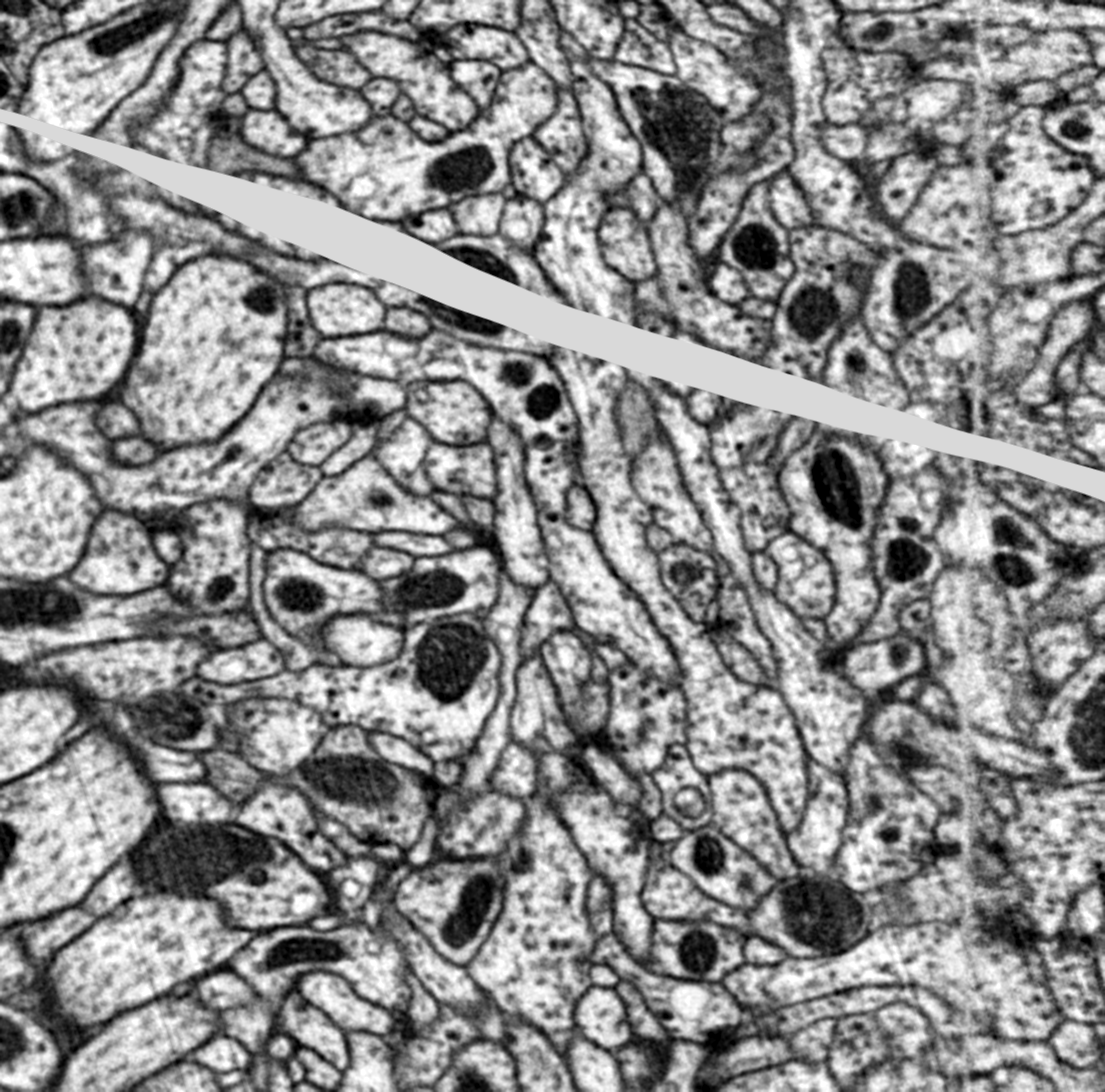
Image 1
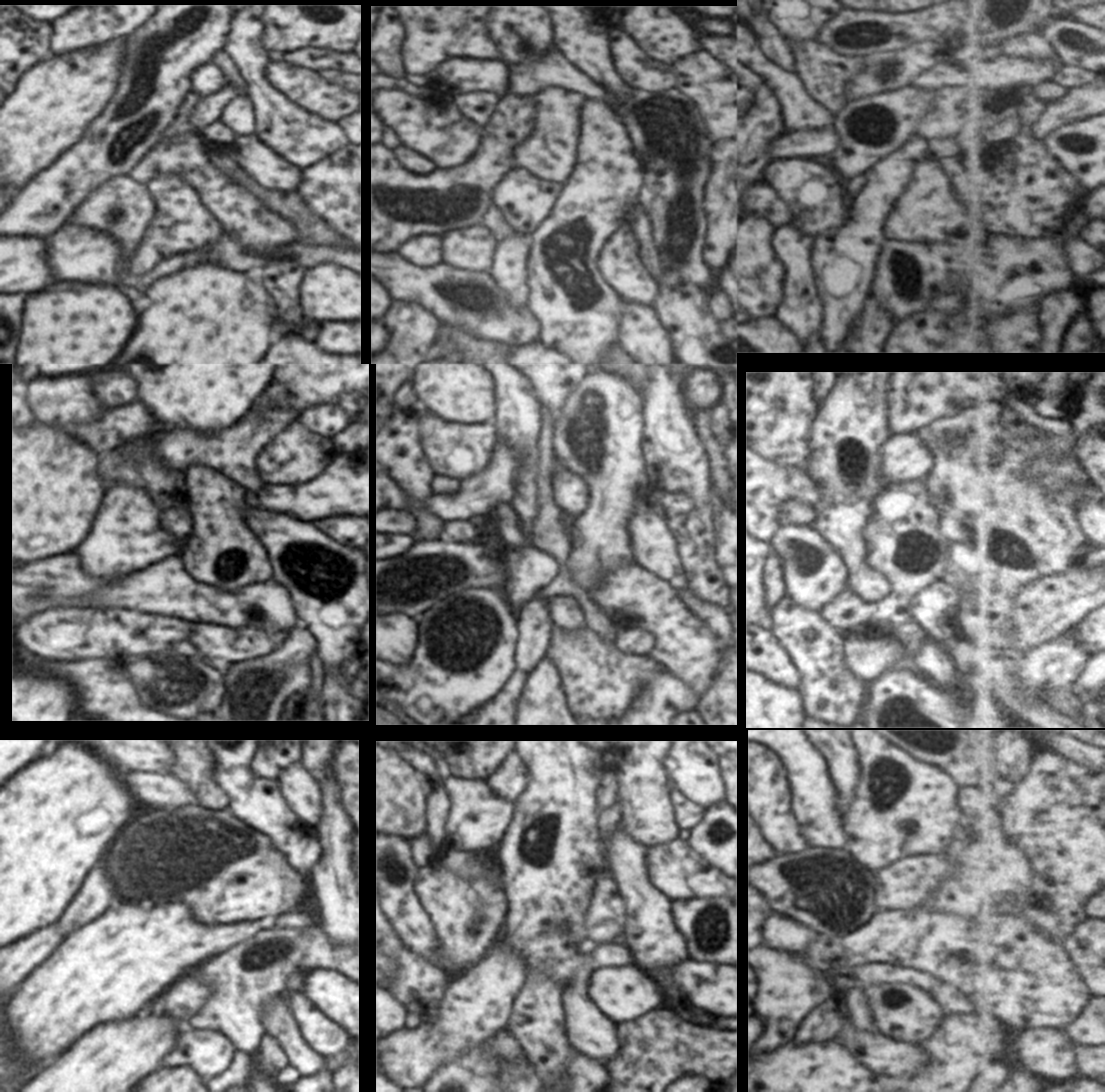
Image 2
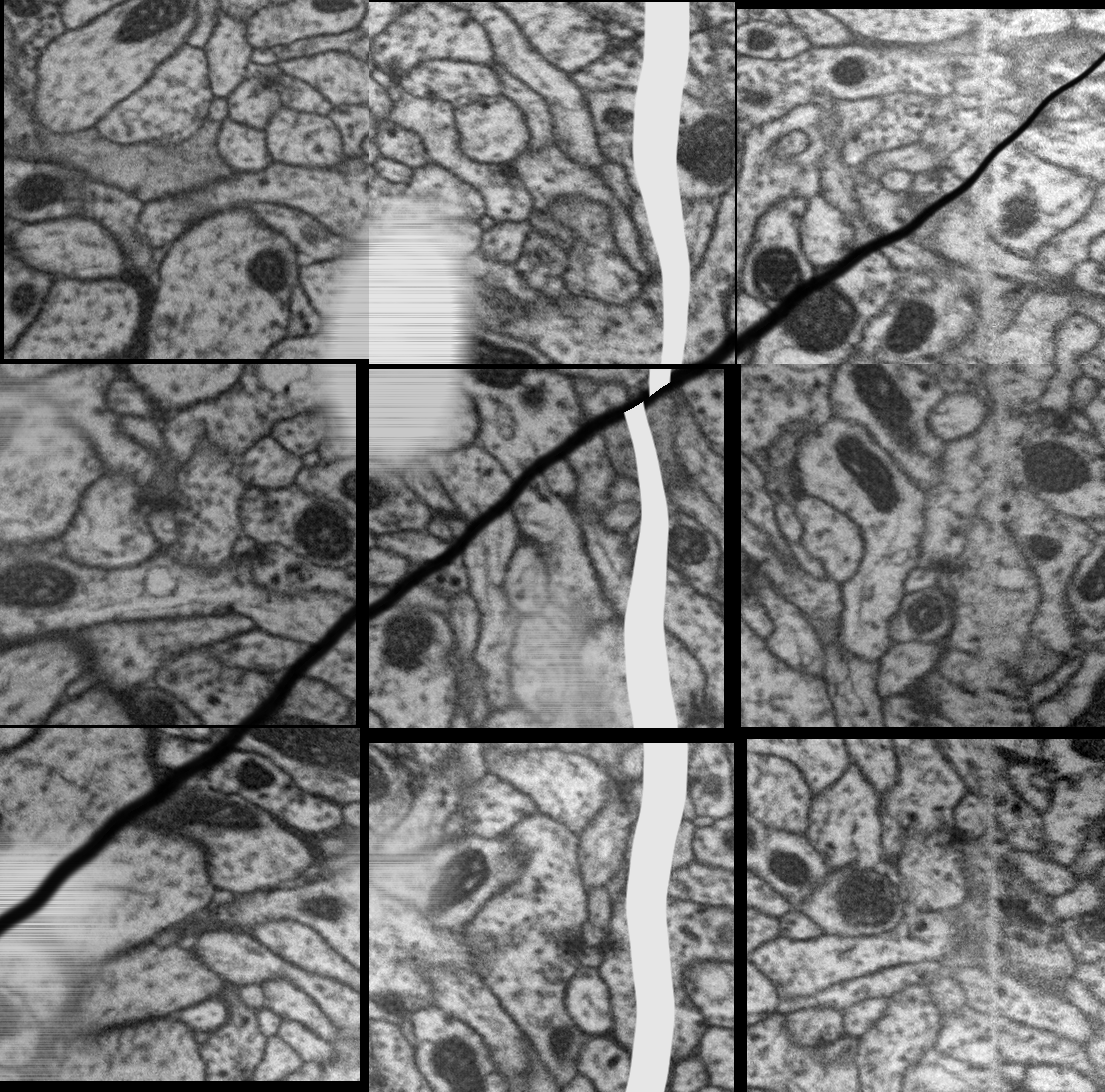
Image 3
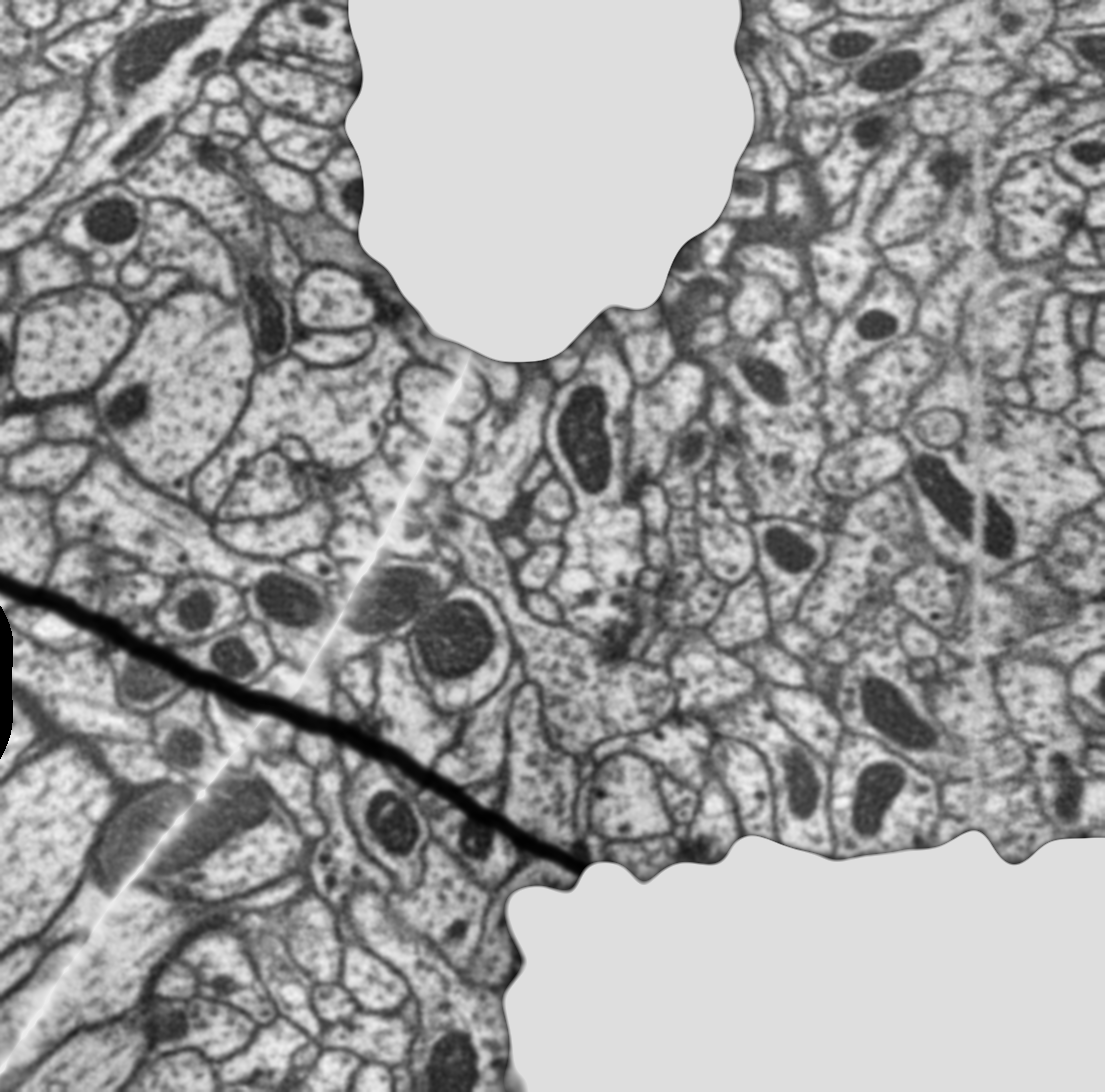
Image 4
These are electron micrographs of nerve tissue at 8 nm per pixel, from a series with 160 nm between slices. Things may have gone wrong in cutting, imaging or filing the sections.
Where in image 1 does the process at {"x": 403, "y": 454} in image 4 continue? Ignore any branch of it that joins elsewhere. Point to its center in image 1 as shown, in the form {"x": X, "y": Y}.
{"x": 470, "y": 472}

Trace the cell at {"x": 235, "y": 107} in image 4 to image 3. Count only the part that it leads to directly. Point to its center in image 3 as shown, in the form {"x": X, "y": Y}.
{"x": 253, "y": 102}

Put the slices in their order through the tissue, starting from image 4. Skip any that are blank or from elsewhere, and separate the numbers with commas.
4, 2, 1, 3

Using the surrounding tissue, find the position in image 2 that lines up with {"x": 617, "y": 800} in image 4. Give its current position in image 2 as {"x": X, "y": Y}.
{"x": 625, "y": 806}

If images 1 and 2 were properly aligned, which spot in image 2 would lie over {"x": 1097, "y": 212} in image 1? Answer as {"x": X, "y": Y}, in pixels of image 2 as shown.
{"x": 1091, "y": 214}

